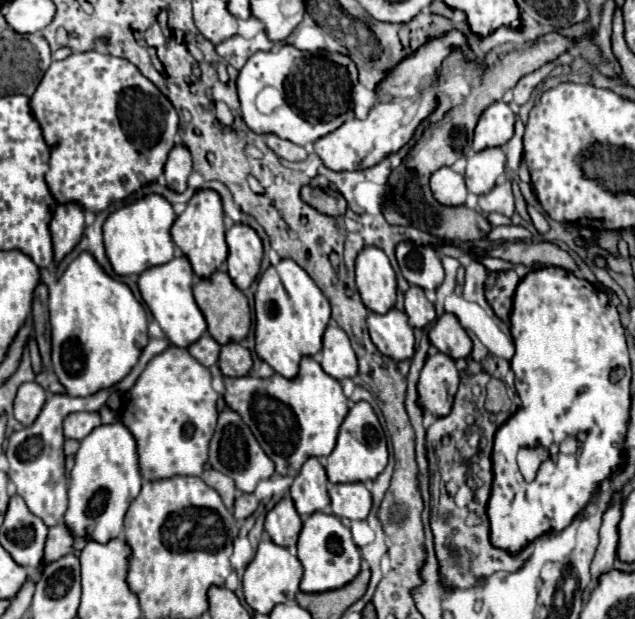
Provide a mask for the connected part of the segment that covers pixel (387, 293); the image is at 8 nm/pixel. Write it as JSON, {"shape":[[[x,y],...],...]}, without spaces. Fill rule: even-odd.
{"shape":[[[364,246],[356,256],[356,286],[368,310],[384,314],[394,306],[396,274],[380,248]]]}

